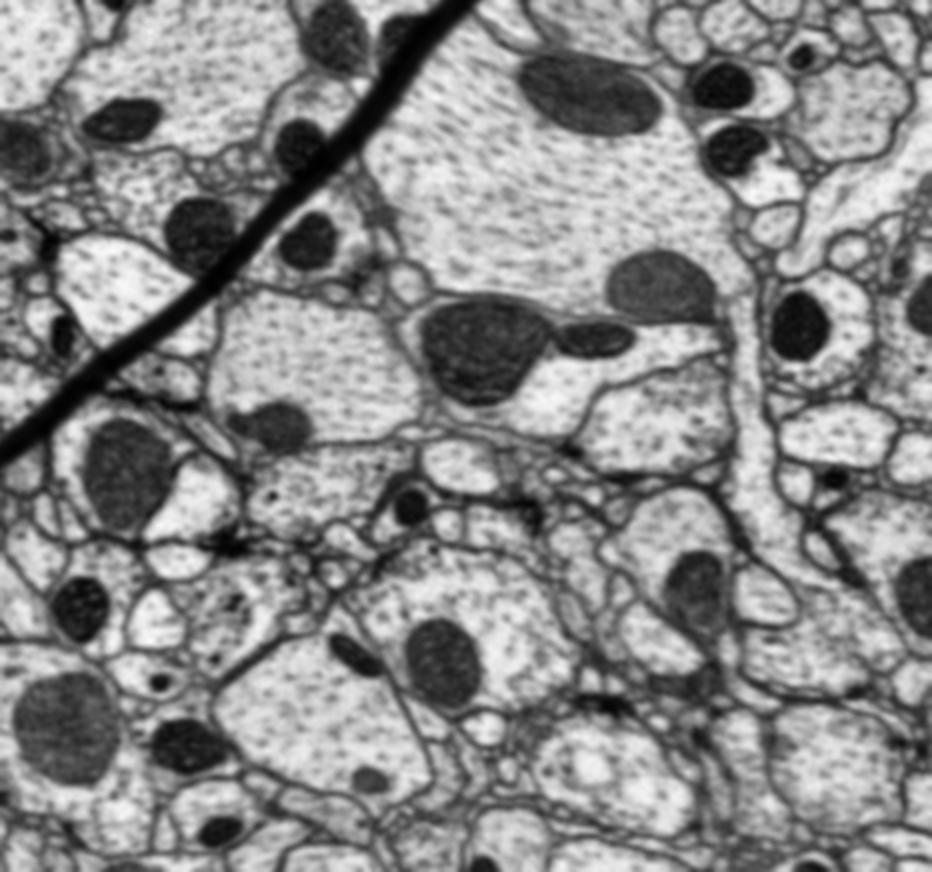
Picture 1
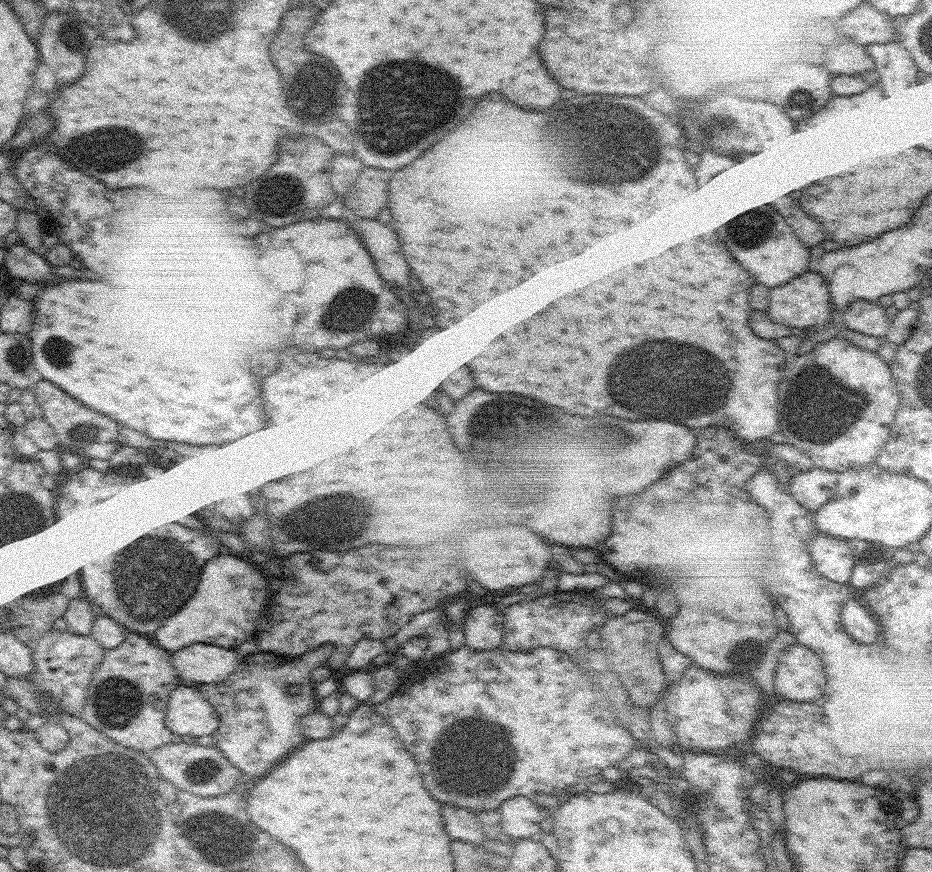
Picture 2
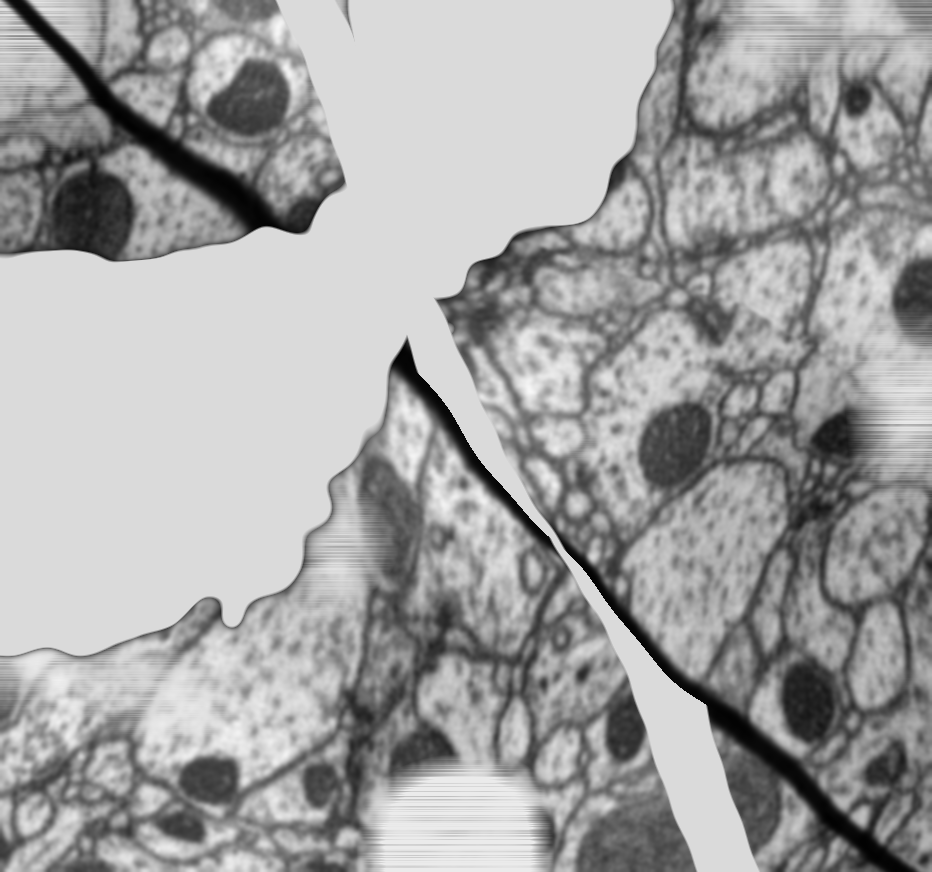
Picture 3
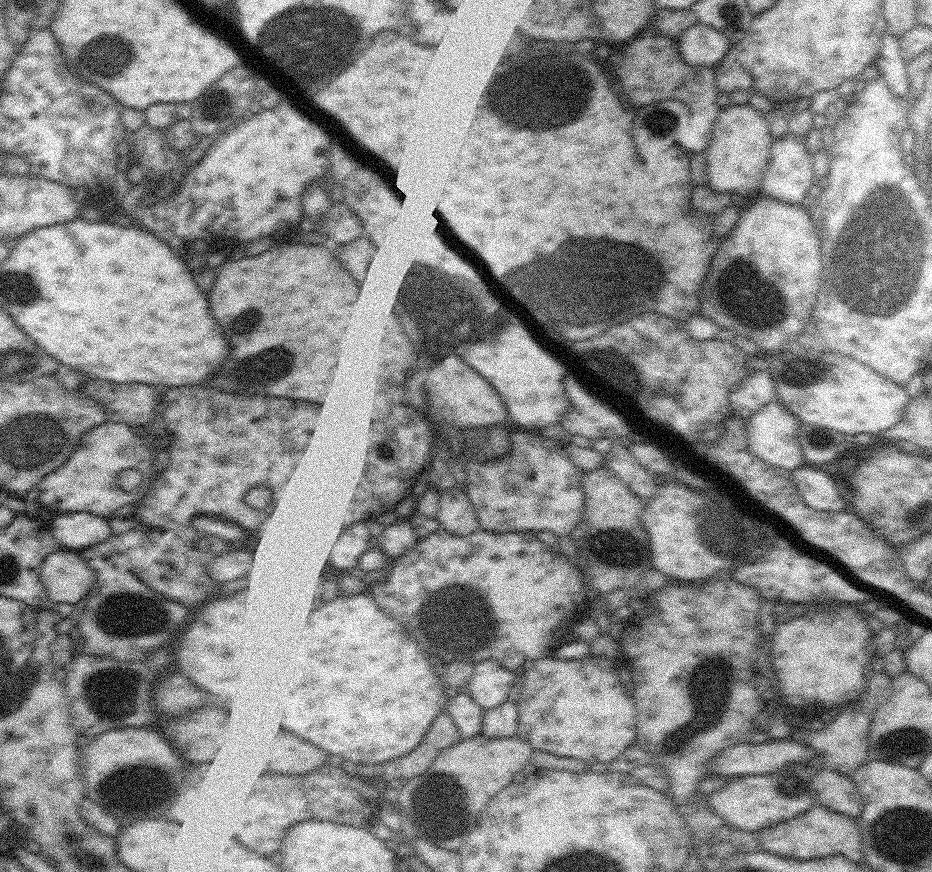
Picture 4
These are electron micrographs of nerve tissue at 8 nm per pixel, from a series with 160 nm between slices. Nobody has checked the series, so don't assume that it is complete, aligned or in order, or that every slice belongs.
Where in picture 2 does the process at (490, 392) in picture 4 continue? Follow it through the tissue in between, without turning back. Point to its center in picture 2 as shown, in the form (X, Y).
(499, 558)

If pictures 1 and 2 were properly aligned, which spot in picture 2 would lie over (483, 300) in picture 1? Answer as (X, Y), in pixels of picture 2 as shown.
(508, 402)

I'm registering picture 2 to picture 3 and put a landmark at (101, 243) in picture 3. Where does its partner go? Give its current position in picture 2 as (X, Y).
(578, 153)

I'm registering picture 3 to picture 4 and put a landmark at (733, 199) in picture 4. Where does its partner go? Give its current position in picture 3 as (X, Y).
(167, 105)

